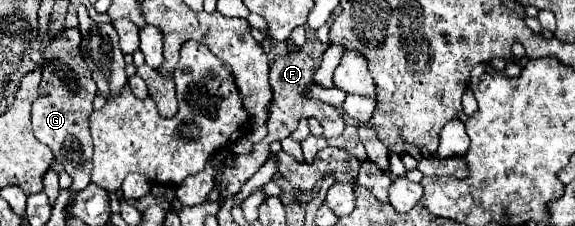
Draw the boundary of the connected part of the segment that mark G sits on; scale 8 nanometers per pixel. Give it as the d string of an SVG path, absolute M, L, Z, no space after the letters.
M65 28L49 42L41 62L41 96L31 110L35 138L53 150L55 160L61 162L65 172L73 178L71 190L75 192L83 190L91 182L93 142L89 134L89 114L93 112L93 98L97 94L89 68L81 58L79 42L81 32L77 28Z

